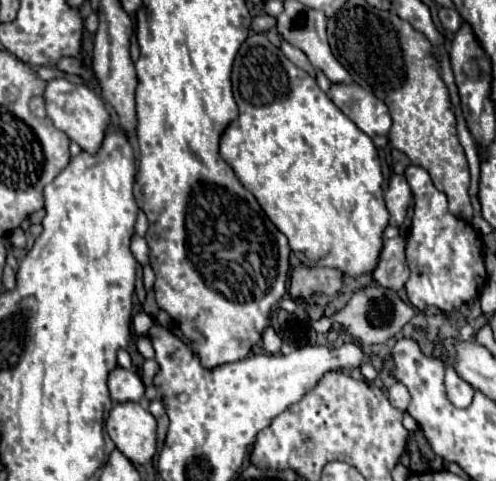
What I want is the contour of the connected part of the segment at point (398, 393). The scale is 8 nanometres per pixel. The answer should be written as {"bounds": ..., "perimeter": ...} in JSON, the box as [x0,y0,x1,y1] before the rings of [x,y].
{"bounds":[388,383,410,411],"perimeter":[[[394,383],[390,389],[388,389],[388,401],[400,409],[400,411],[406,411],[408,403],[410,403],[410,393],[408,389],[402,385],[402,383]]]}

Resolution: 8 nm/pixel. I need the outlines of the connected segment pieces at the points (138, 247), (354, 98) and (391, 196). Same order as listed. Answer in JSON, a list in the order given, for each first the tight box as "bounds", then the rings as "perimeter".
[{"bounds":[130,235,150,267],"perimeter":[[[134,235],[134,237],[132,237],[132,247],[130,247],[130,249],[132,249],[132,255],[136,257],[136,261],[138,261],[142,267],[146,267],[146,265],[148,265],[148,259],[150,259],[146,239],[140,237],[140,235]]]},{"bounds":[328,85,390,135],"perimeter":[[[332,85],[328,91],[332,103],[352,119],[366,135],[388,135],[390,131],[390,115],[378,97],[360,85]]]},{"bounds":[384,175,412,227],"perimeter":[[[392,175],[388,193],[384,195],[384,201],[386,201],[386,207],[390,211],[390,225],[400,227],[404,223],[404,217],[408,213],[410,201],[412,201],[410,185],[408,185],[404,175]]]}]

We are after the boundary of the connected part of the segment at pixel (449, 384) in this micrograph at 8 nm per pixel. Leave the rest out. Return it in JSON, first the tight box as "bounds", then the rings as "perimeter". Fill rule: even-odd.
{"bounds":[446,363,476,407],"perimeter":[[[448,363],[446,365],[446,393],[448,393],[448,399],[456,405],[456,407],[468,407],[472,403],[472,397],[476,393],[476,389],[466,383],[458,373],[456,373],[456,367],[454,363]]]}

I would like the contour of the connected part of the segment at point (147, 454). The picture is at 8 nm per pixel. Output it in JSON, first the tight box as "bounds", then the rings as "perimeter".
{"bounds":[106,403,156,465],"perimeter":[[[118,403],[106,419],[116,449],[134,465],[148,463],[156,453],[156,419],[138,403]]]}

